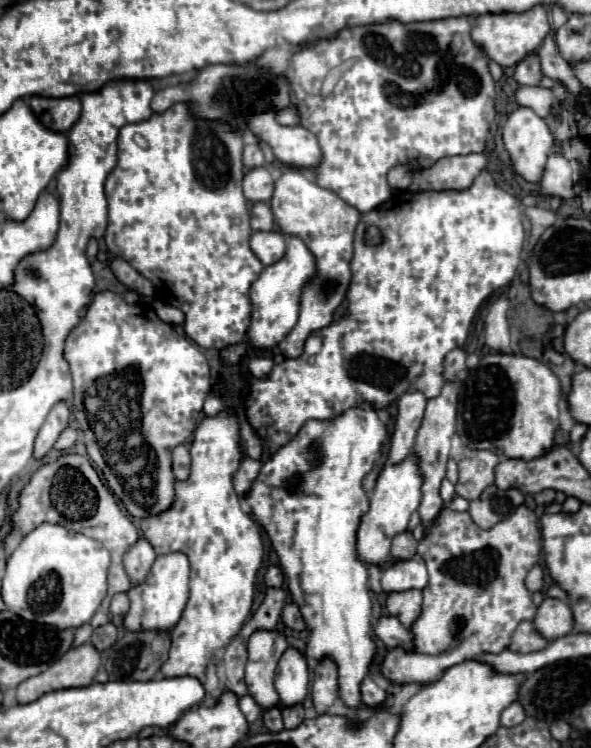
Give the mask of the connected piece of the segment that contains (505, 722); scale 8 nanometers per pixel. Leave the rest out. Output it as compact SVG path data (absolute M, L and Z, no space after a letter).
M518 702L510 704L502 714L500 714L500 724L502 726L518 726L524 720L524 710Z

